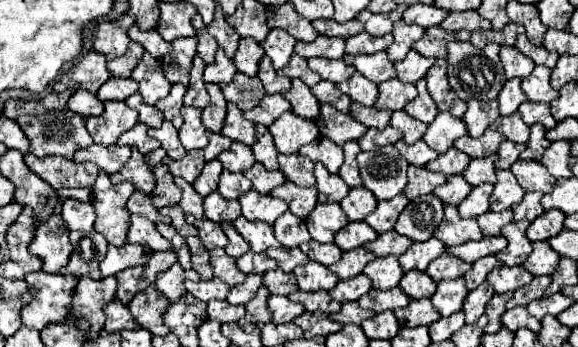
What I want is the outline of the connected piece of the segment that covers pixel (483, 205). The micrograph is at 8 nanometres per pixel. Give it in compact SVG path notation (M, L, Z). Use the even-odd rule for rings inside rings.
M479 185L475 187L459 205L459 215L463 219L475 219L489 211L489 197L491 197L493 185Z

